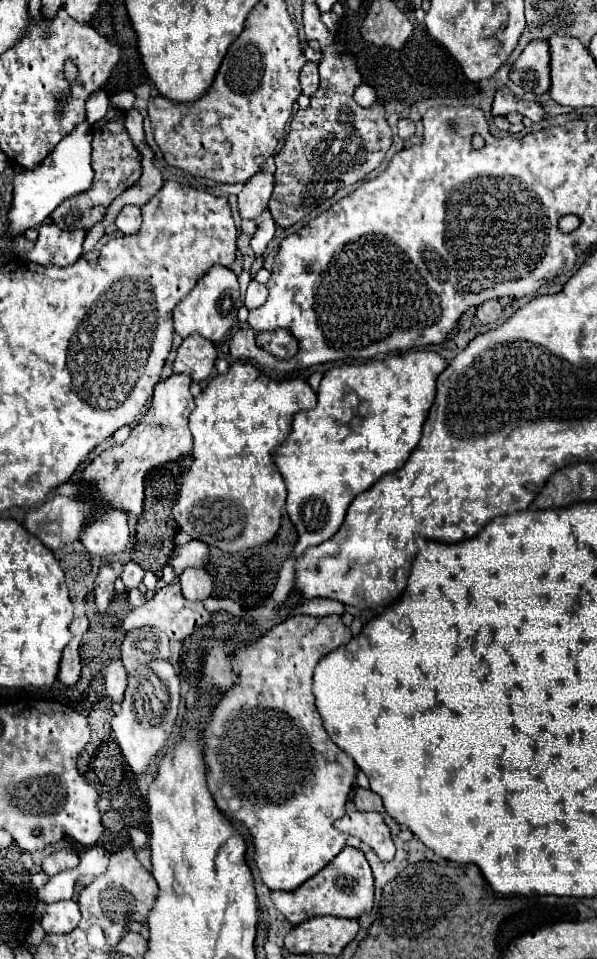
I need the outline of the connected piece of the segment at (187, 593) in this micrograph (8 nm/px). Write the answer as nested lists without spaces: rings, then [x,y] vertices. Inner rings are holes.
[[[186,568],[180,576],[180,584],[182,584],[182,594],[186,600],[200,602],[210,596],[212,578],[204,568]]]

